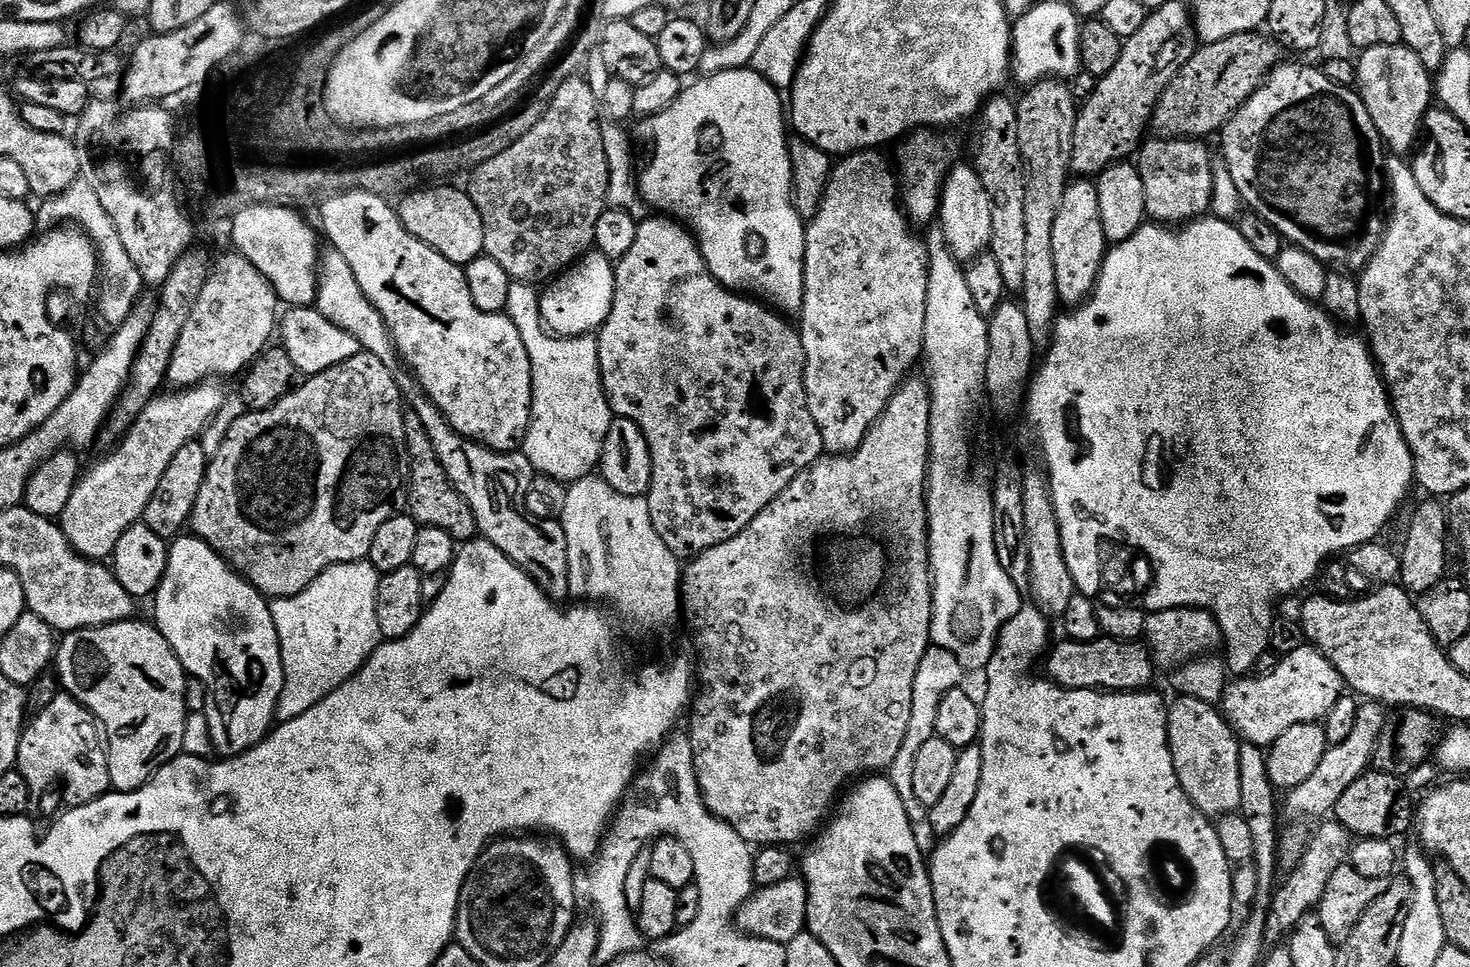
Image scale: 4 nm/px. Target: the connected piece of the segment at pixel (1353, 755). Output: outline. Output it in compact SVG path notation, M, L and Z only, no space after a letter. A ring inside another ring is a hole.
M1375 702L1361 703L1358 710L1358 722L1354 722L1354 730L1350 733L1350 738L1341 744L1333 744L1328 749L1328 753L1318 762L1314 774L1302 782L1302 786L1291 789L1288 796L1288 812L1292 816L1316 816L1324 818L1335 813L1338 806L1338 798L1346 794L1347 788L1358 782L1362 774L1373 767L1372 755L1374 746L1378 746L1378 734L1382 734L1382 726L1386 719L1386 712L1381 705Z

